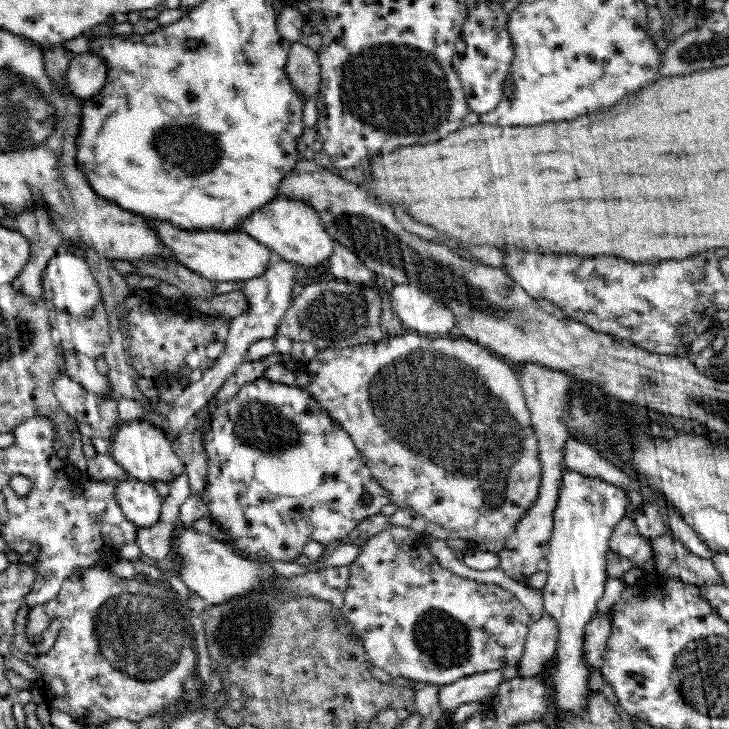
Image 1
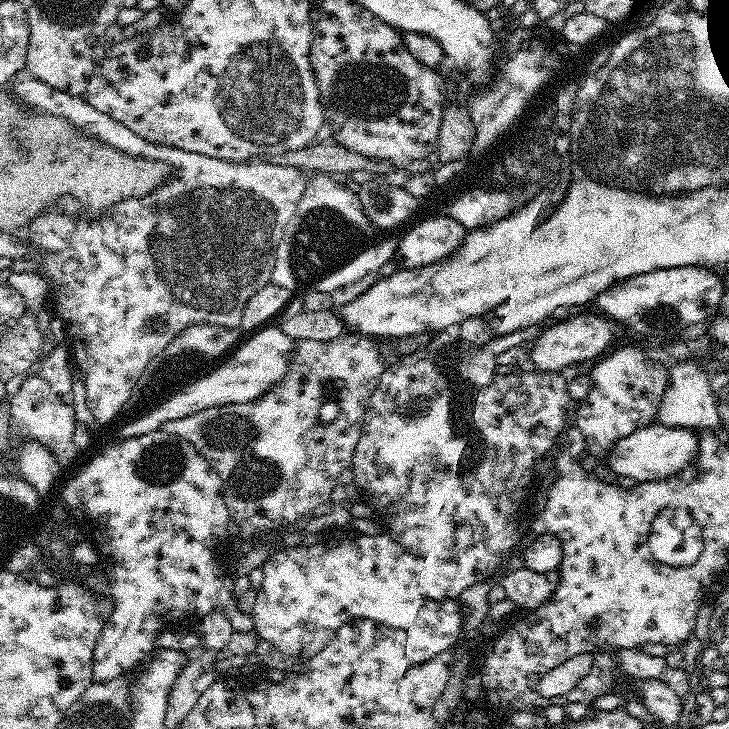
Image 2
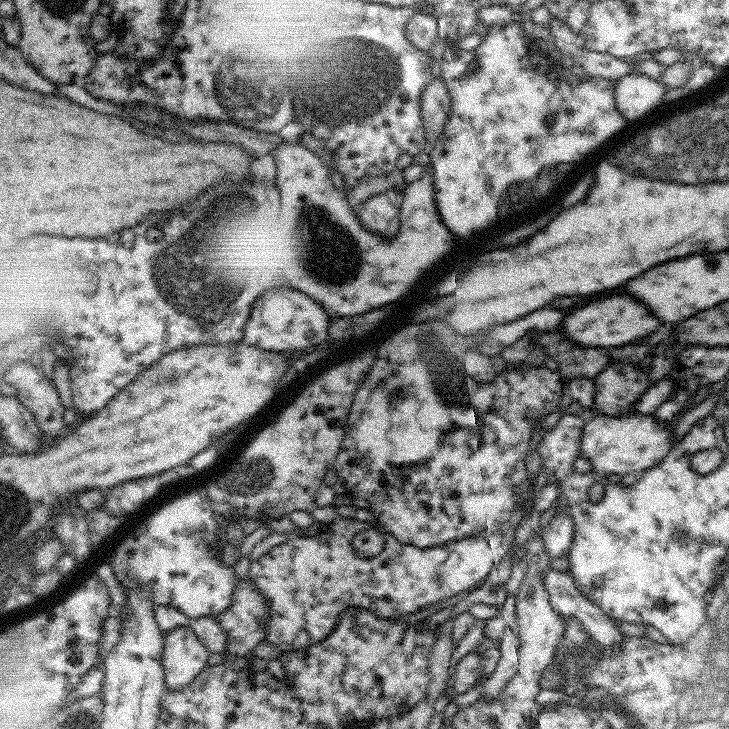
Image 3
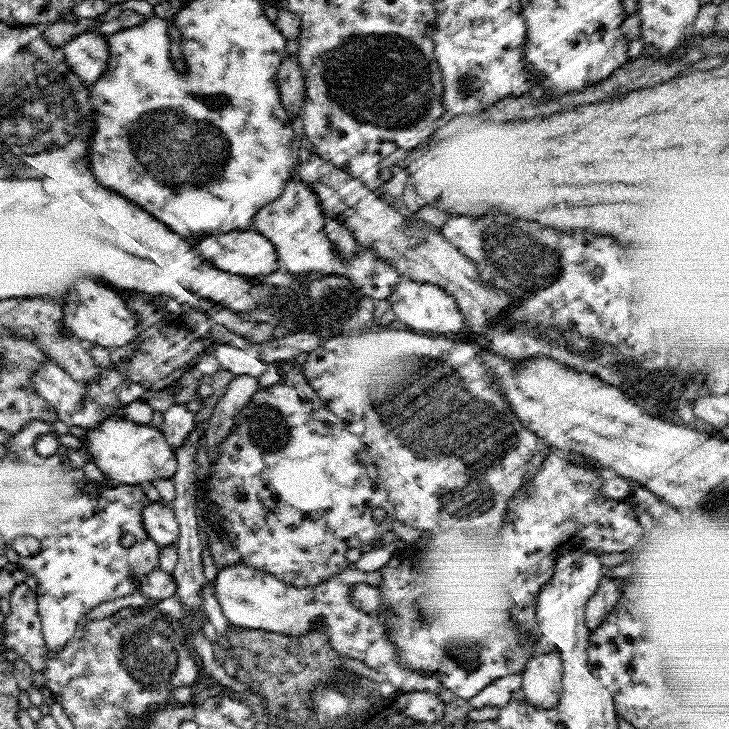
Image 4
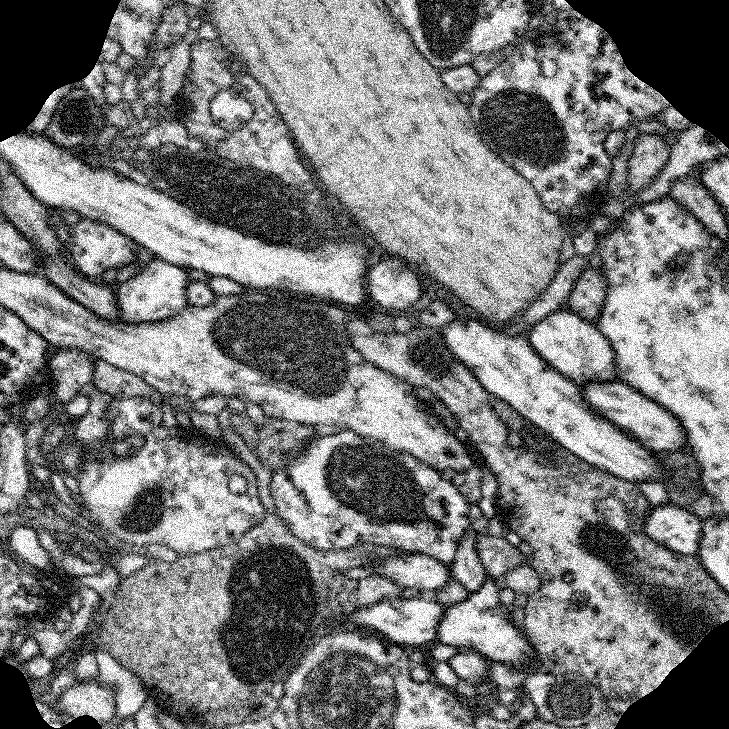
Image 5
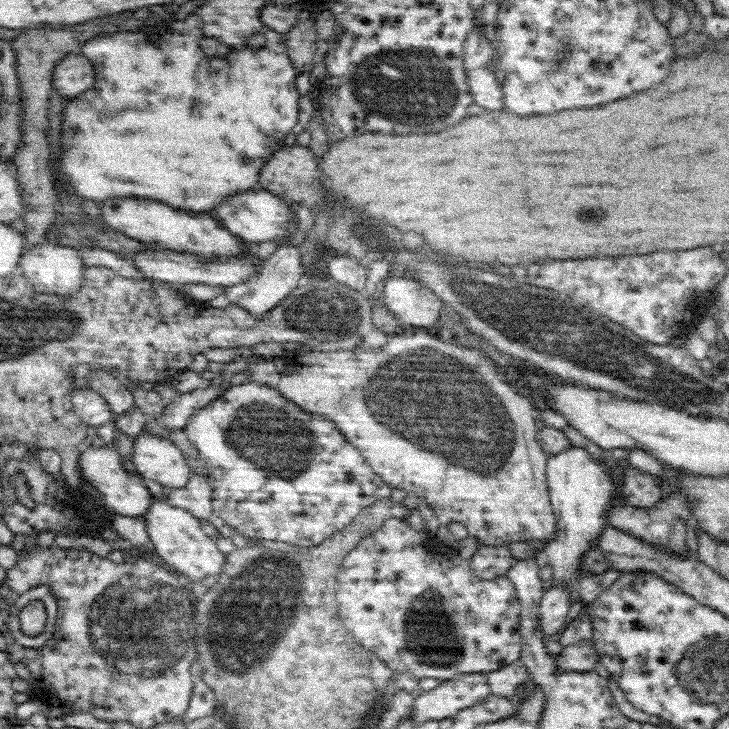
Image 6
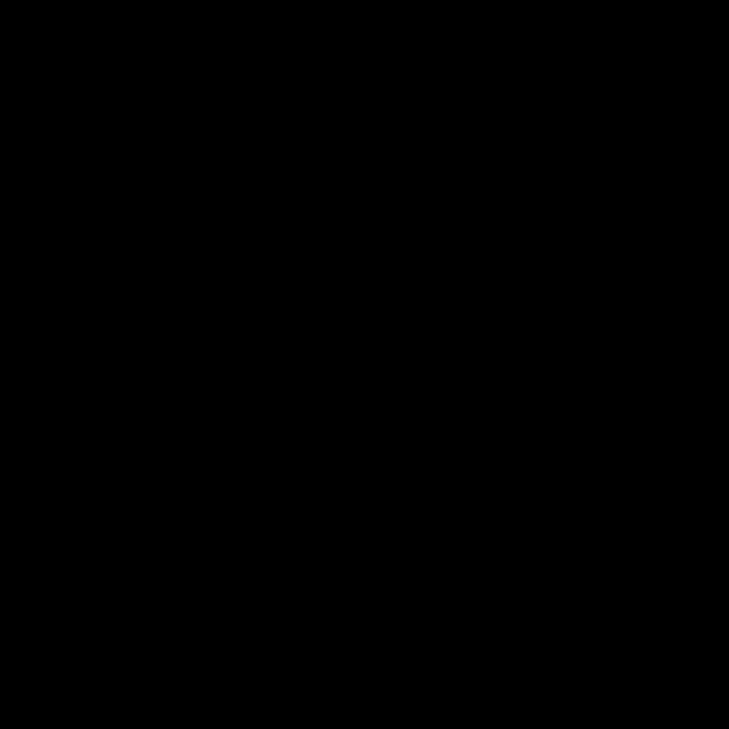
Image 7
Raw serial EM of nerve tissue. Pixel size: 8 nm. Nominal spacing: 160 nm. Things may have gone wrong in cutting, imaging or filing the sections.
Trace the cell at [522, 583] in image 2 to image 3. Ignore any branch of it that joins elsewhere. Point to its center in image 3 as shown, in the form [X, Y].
[562, 595]

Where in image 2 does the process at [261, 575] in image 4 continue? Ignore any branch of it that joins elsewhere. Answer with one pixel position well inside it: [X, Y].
[307, 592]

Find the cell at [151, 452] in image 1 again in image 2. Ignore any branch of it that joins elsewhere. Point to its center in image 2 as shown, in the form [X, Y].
[654, 452]

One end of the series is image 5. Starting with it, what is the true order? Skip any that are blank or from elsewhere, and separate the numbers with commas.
5, 6, 1, 4, 3, 2

